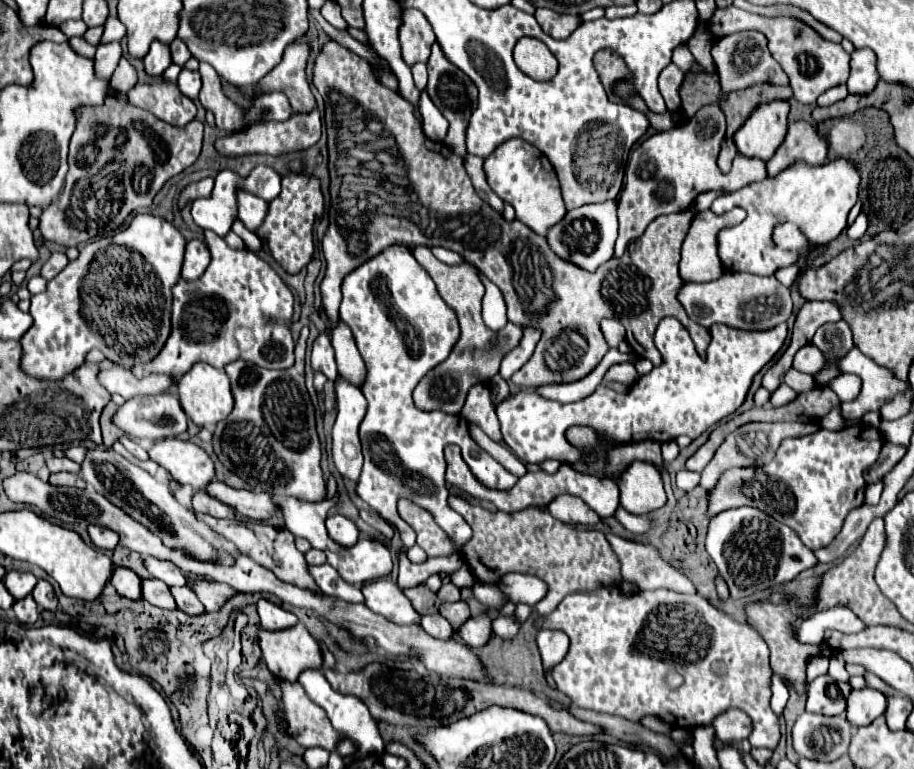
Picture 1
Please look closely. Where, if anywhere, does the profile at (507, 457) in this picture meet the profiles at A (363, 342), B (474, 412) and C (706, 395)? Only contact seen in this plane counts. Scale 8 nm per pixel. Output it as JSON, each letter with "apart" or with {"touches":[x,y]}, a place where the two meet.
{"A":{"touches":[489,454]},"B":{"touches":[485,433]},"C":{"touches":[514,452]}}

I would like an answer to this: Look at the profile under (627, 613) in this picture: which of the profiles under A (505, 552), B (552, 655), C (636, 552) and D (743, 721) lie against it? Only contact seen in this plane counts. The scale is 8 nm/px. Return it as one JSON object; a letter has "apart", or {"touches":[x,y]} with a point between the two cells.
{"A":{"touches":[576,592]},"B":{"touches":[568,639]},"C":{"touches":[669,589]},"D":{"touches":[741,710]}}

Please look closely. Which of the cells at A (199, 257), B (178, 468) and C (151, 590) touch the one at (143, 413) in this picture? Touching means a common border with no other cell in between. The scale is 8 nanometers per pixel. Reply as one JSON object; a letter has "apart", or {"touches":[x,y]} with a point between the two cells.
{"A":"apart","B":{"touches":[164,438]},"C":"apart"}

